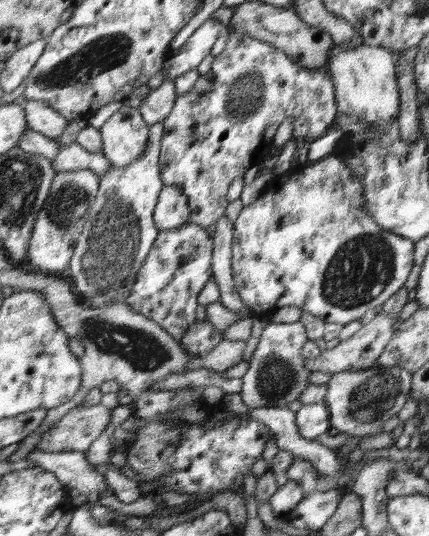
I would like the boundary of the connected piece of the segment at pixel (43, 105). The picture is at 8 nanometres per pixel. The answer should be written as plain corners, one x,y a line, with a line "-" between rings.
47,101
25,102
24,111
28,120
28,129
42,133
52,140
59,139
69,123
64,115
47,105

